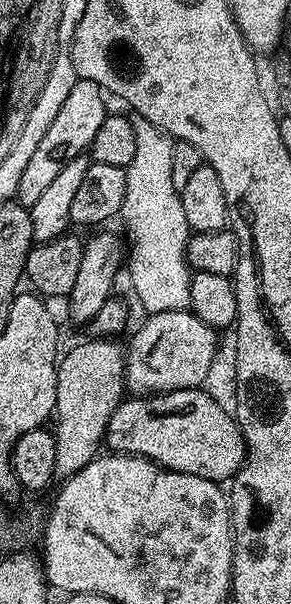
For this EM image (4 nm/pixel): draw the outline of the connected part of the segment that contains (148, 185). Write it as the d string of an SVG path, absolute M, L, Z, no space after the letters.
M134 113L132 117L133 123L134 123L134 130L136 131L136 156L132 158L132 163L128 166L126 166L125 171L126 171L126 186L124 187L124 203L122 204L122 211L120 214L120 221L123 221L124 224L126 224L126 233L125 236L128 238L130 236L130 241L134 246L131 247L129 246L128 249L128 269L130 265L130 285L132 288L134 288L134 297L136 300L139 301L140 304L143 305L144 308L146 308L145 312L147 314L151 313L159 313L160 311L168 311L169 309L190 309L190 279L192 276L192 270L186 260L186 244L190 242L191 236L192 236L192 230L188 227L188 218L184 216L184 203L182 202L182 195L180 190L176 187L176 183L172 183L172 151L174 150L174 143L175 140L173 137L170 136L169 133L166 133L163 129L160 127L156 127L152 123L148 123L148 119L144 115L140 115L139 113Z

